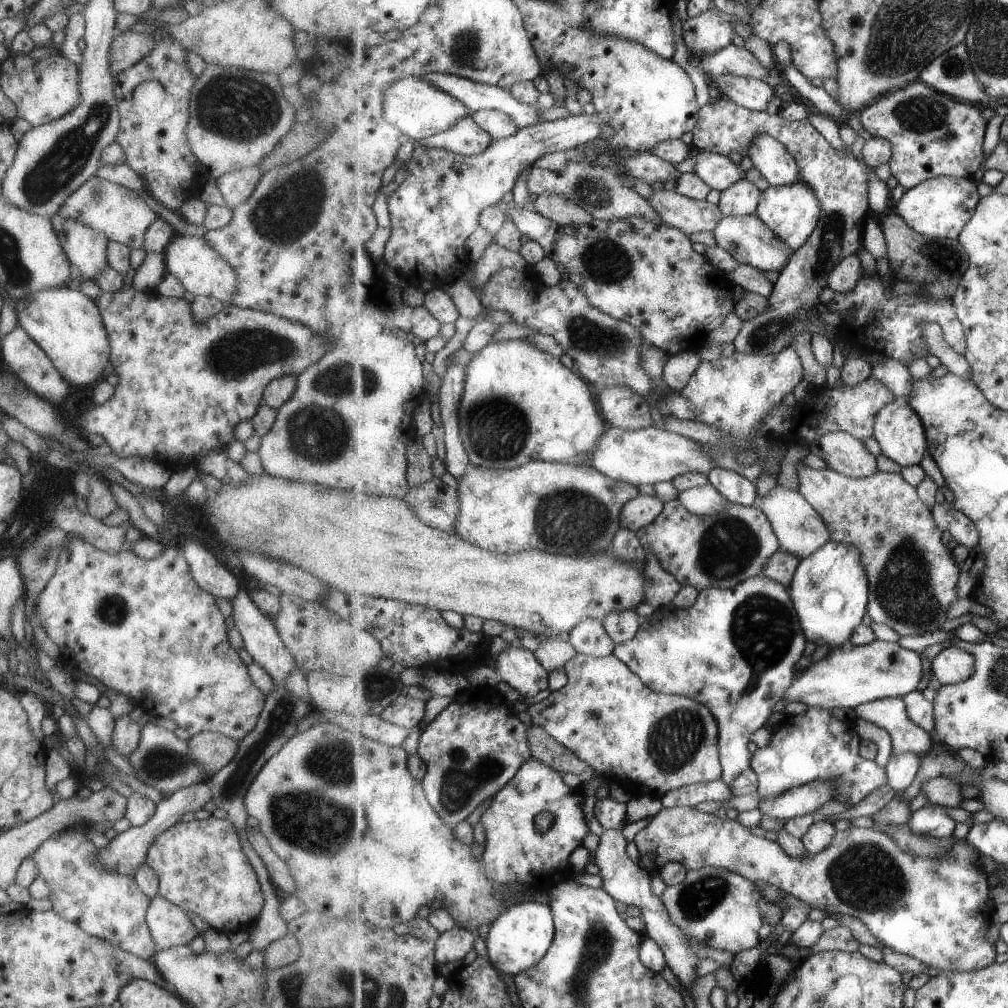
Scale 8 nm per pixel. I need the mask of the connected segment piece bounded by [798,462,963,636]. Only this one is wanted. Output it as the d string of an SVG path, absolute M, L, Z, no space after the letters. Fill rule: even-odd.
M804 462L798 465L800 491L824 515L833 540L856 545L864 555L864 564L872 582L869 615L876 622L891 626L901 636L928 634L940 630L948 618L949 610L960 600L958 583L963 568L953 550L944 542L944 531L937 523L935 512L920 496L918 487L910 484L901 473L878 471L874 476L855 479L834 469L812 469Z

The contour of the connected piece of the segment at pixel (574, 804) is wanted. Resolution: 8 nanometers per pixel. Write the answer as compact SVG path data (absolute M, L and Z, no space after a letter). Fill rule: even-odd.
M534 757L526 762L509 785L497 794L494 804L482 817L487 834L485 867L491 879L499 883L525 883L540 893L550 892L556 885L568 880L573 872L571 858L574 851L584 844L586 836L590 834L590 823L585 811L586 798L585 792L572 788L565 781L565 775L550 765ZM542 812L556 814L556 824L548 832L540 832L536 824L536 818Z

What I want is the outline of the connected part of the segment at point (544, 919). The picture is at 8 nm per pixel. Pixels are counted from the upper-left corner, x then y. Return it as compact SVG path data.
M526 901L510 907L492 926L486 944L488 956L502 974L514 978L536 966L549 953L557 937L557 922L551 905Z

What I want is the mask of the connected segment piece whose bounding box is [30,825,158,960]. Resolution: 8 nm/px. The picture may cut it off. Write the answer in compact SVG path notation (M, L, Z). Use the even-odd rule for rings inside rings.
M78 825L66 829L57 841L50 837L30 856L37 862L39 875L48 881L53 890L49 898L52 910L89 935L106 939L140 958L152 960L158 948L146 922L151 898L140 890L135 877L106 871L93 862L98 849L88 841L85 828Z

